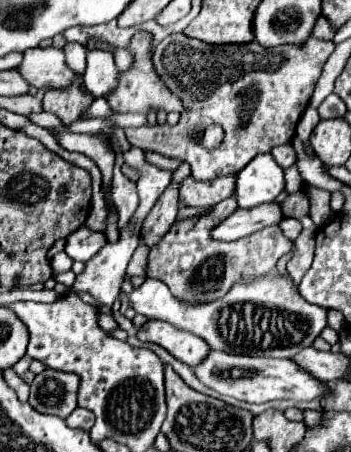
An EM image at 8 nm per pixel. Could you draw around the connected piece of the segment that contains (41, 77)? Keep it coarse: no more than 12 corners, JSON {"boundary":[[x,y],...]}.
{"boundary":[[56,47],[28,49],[18,71],[34,87],[70,85]]}

